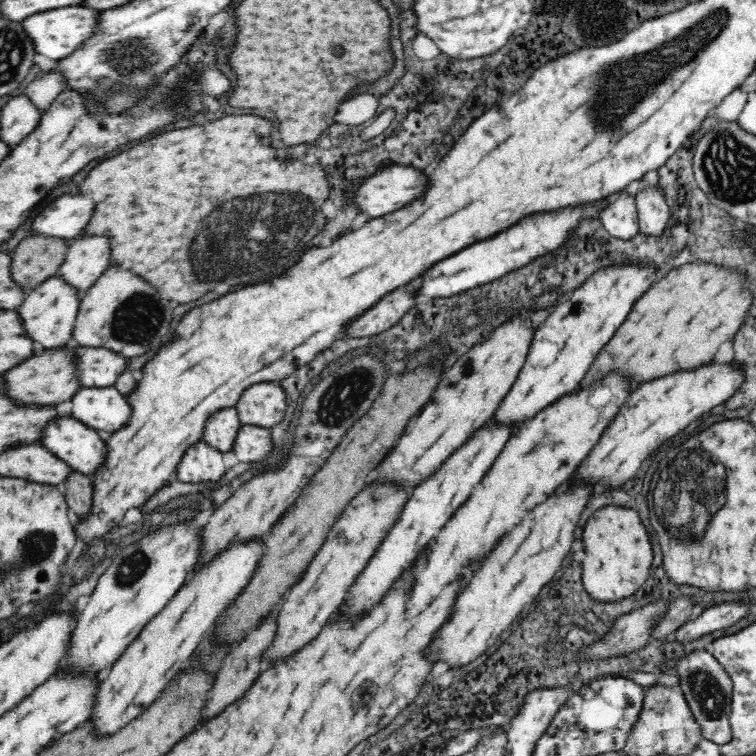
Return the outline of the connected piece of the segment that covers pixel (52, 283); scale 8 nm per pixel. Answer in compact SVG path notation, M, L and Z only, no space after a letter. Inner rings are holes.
M57 274L29 290L17 313L22 316L24 330L34 342L42 344L44 348L64 347L72 343L72 332L76 324L80 298L80 292L77 292L71 284L66 284Z

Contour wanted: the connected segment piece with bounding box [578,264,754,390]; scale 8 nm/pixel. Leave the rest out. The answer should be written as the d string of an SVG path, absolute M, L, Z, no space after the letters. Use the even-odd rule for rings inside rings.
M686 264L672 270L666 276L661 276L640 298L638 304L630 310L626 320L618 328L614 337L601 348L598 357L581 380L580 388L588 388L592 382L601 380L610 371L616 371L624 378L632 378L631 386L639 387L643 382L669 375L676 371L695 369L711 363L720 345L724 342L734 341L736 332L740 330L748 308L752 306L752 292L746 288L748 280L746 274L736 270L726 270L716 264Z

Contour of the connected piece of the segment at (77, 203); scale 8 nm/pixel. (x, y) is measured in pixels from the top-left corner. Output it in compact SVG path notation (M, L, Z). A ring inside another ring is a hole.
M60 196L54 200L40 216L32 222L33 234L54 236L54 238L74 238L90 220L94 212L94 202L82 196Z

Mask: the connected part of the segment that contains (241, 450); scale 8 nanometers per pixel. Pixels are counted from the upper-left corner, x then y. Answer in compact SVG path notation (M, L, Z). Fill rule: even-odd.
M242 425L237 432L233 452L244 463L266 460L272 452L270 429L256 425Z

